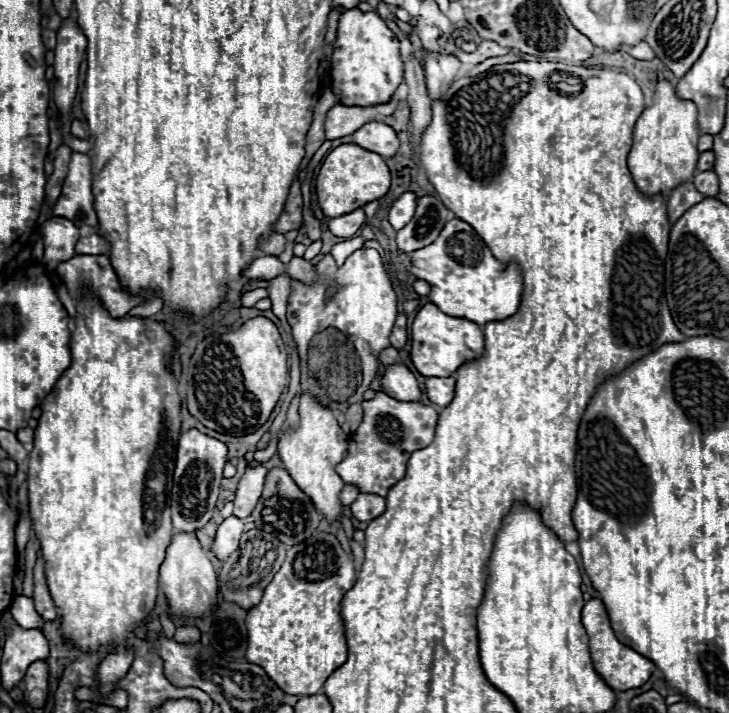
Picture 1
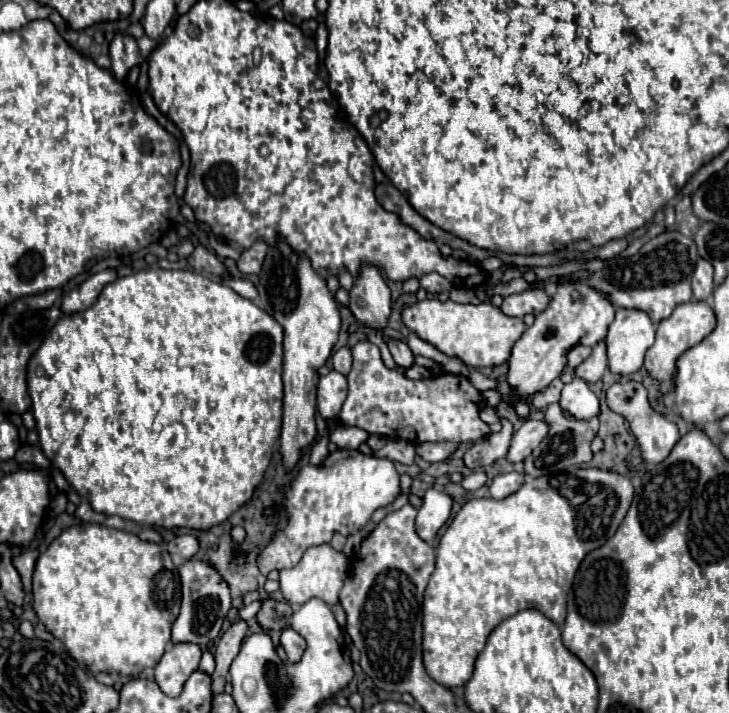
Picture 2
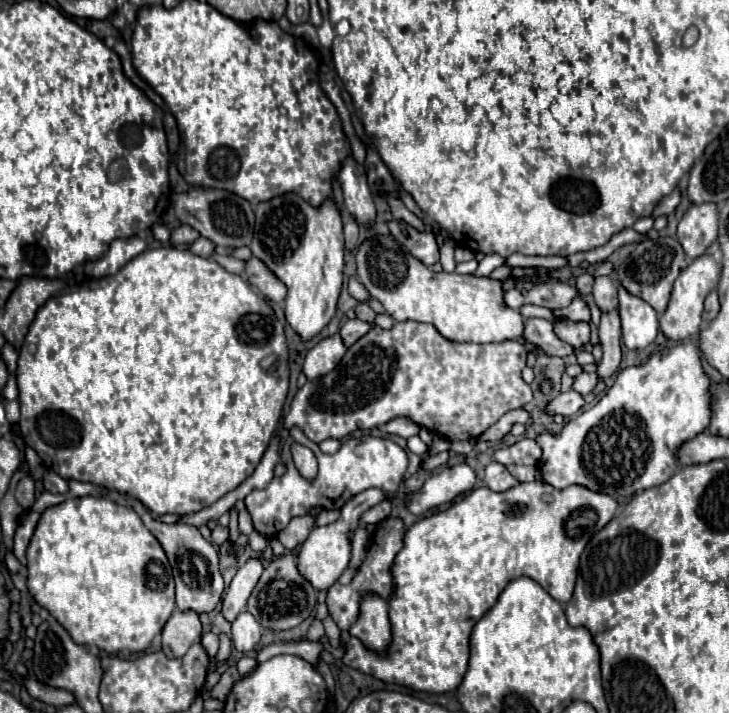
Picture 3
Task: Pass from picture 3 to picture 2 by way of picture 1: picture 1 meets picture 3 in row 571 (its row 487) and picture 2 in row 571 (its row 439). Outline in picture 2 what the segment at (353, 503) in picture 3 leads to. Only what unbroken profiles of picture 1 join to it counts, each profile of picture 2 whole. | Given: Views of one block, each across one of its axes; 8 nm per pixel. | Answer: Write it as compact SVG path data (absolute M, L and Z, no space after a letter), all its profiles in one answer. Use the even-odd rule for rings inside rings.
M328 544L312 546L306 550L306 554L298 562L298 566L280 572L280 592L282 592L284 600L290 602L292 606L300 606L304 602L308 602L310 598L320 598L326 604L336 604L338 594L344 584L344 576L346 576L344 572L348 572L348 558L342 552L336 552Z

